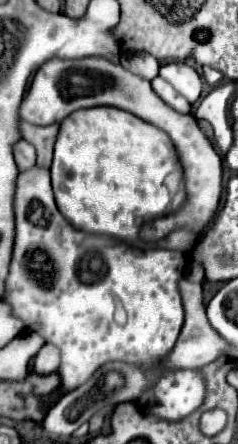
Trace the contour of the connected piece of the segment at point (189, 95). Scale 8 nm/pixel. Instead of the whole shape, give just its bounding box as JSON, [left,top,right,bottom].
[159,63,201,103]

